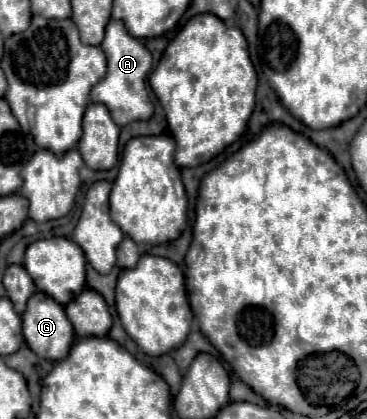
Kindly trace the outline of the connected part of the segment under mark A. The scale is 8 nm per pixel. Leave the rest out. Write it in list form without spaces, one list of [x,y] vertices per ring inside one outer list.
[[[111,19],[105,27],[105,39],[101,43],[101,49],[107,57],[107,75],[97,85],[93,85],[91,101],[107,105],[117,125],[127,125],[135,119],[149,119],[153,115],[153,105],[147,93],[147,75],[151,71],[153,61],[147,47],[127,33],[123,21]]]

